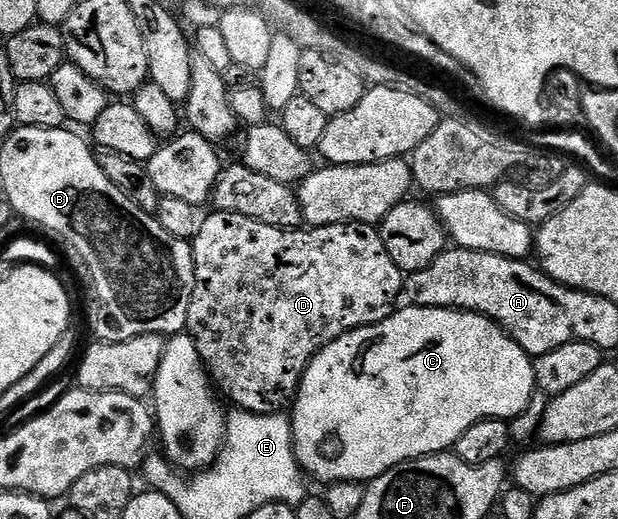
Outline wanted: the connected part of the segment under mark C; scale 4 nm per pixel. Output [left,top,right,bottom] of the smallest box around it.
[290,305,536,484]

